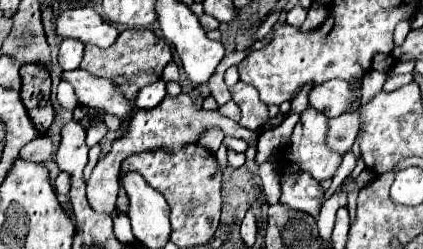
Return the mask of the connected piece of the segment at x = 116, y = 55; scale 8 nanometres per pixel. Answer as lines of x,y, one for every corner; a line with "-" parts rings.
123,30
117,38
117,42
105,50
99,50
97,46
85,46
83,62
79,64
81,70
87,70
93,76
109,78
115,82
115,86
121,88
124,96
130,100
131,106
135,107
135,98
139,90
147,84
153,84
161,78
163,68
173,60
171,48
165,44
163,38
153,34
151,30

